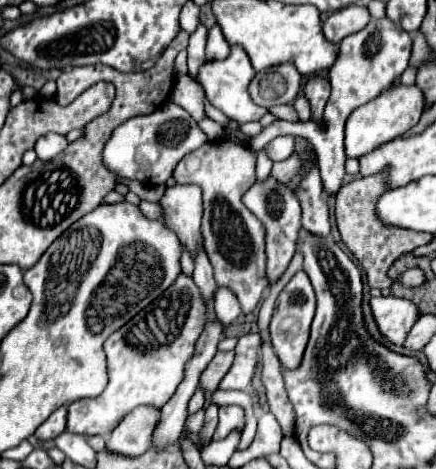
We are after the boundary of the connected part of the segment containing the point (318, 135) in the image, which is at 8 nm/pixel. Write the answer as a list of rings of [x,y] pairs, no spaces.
[[[372,19],[362,31],[346,37],[340,47],[338,47],[338,57],[334,65],[330,67],[330,83],[332,83],[332,95],[328,99],[326,111],[324,111],[324,127],[314,125],[312,121],[274,121],[272,125],[264,127],[250,143],[254,151],[260,151],[268,141],[272,141],[278,135],[294,135],[294,137],[304,137],[314,145],[316,157],[318,157],[318,167],[320,167],[320,177],[322,177],[322,187],[326,195],[336,195],[338,189],[342,187],[344,179],[344,123],[348,115],[354,111],[354,107],[364,105],[366,101],[372,101],[378,97],[382,91],[388,89],[408,67],[412,50],[412,38],[404,29],[394,25],[390,19]]]

